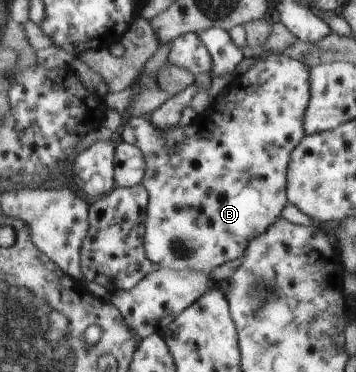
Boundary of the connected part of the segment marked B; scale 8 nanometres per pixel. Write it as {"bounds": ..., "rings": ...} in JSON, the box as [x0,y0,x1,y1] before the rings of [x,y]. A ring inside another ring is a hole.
{"bounds":[122,53,311,272],"rings":[[[268,53],[266,57],[251,65],[242,78],[239,78],[239,82],[235,80],[235,84],[231,86],[233,88],[231,92],[223,95],[219,100],[213,101],[187,125],[175,125],[168,128],[166,133],[160,134],[160,128],[152,123],[151,118],[131,117],[127,121],[123,121],[122,140],[138,146],[144,152],[148,162],[148,169],[142,182],[150,192],[144,245],[147,256],[157,263],[159,268],[213,272],[217,266],[223,266],[225,262],[233,262],[239,256],[243,256],[253,240],[265,234],[272,224],[282,218],[281,214],[283,214],[287,202],[290,202],[288,199],[288,166],[292,162],[293,152],[307,135],[303,120],[305,120],[305,110],[311,100],[311,80],[309,78],[311,78],[309,67],[304,62],[282,53]]]}

